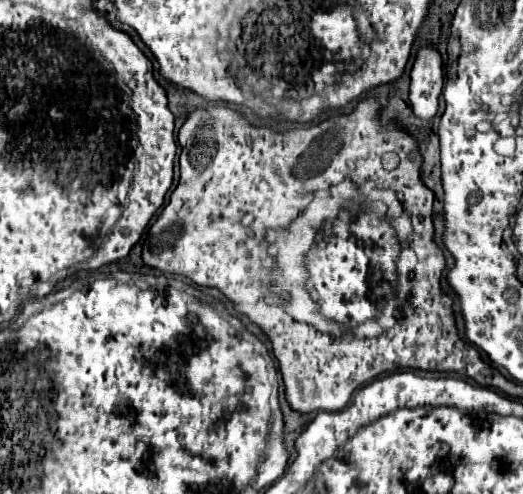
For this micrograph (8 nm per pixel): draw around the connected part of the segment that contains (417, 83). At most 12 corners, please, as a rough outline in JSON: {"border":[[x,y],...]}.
{"border":[[420,48],[410,72],[410,102],[434,118],[444,84],[440,52]]}

